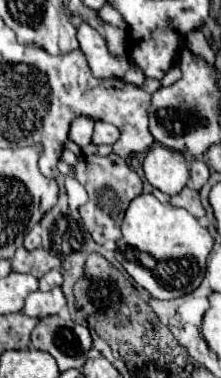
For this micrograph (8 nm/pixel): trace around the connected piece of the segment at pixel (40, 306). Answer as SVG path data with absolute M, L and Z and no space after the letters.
M54 286L48 292L40 292L40 290L32 292L26 298L26 304L24 304L22 312L26 316L32 316L32 318L44 318L44 316L58 314L64 306L66 306L66 298L62 294L62 288Z

